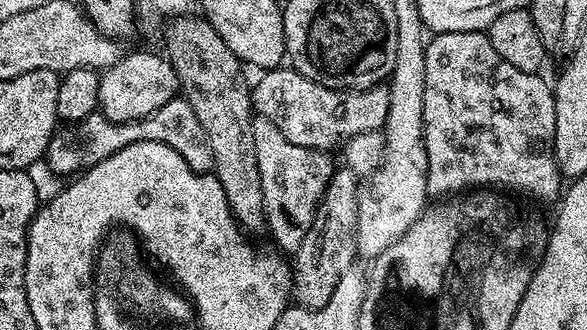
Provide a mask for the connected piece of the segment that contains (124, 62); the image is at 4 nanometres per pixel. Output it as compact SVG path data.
M132 52L121 55L114 66L100 72L100 85L98 98L100 99L99 111L106 117L119 124L131 120L141 120L154 110L162 110L166 102L177 99L180 92L180 82L174 66L167 55L156 52Z

